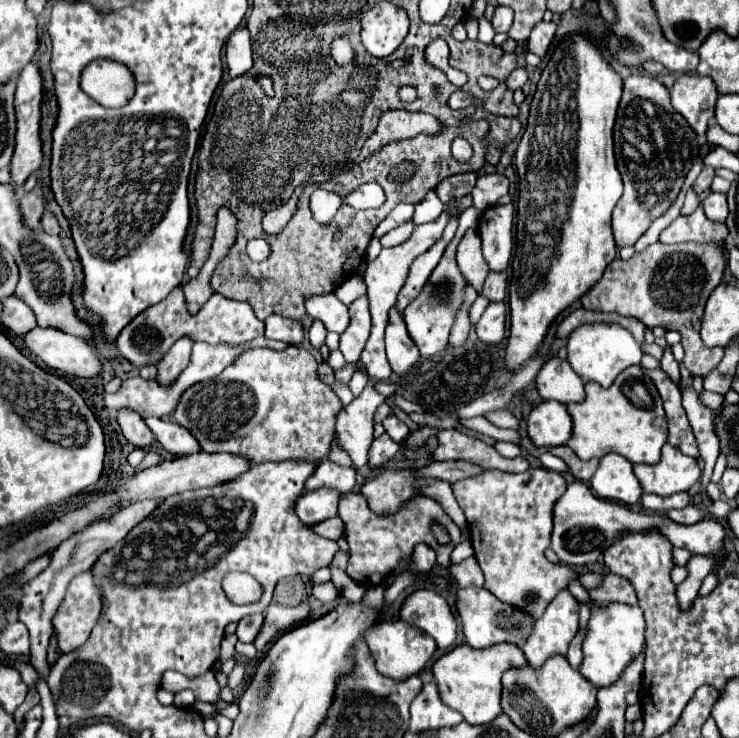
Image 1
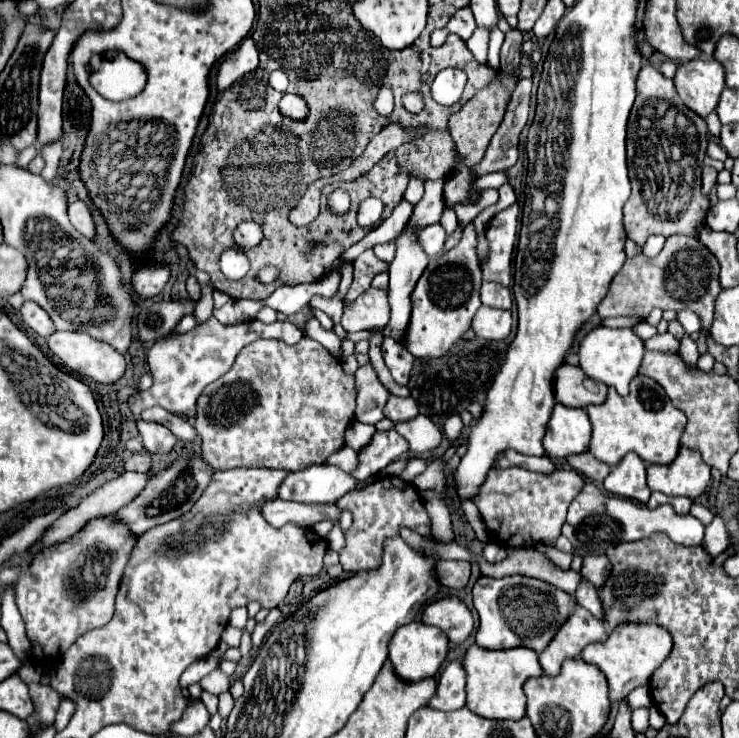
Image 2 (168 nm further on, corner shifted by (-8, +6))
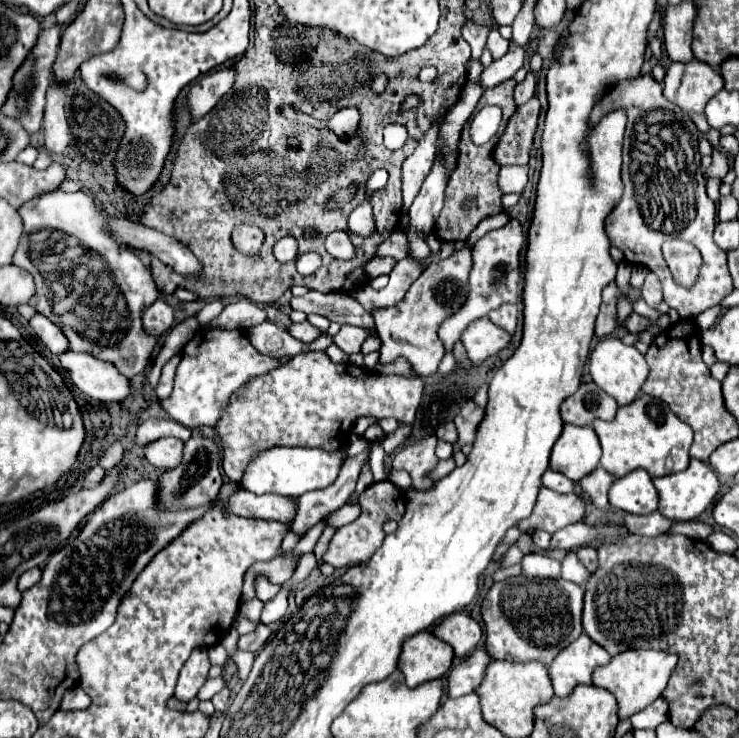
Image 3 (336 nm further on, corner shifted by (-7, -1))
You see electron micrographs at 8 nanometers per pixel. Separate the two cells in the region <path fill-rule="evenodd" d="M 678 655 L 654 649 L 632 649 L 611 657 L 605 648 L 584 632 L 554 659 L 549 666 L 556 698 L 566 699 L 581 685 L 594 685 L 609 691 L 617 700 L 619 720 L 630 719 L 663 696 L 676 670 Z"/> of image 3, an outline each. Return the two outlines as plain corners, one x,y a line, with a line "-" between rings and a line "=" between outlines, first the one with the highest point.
584,632
554,659
549,666
556,698
566,699
581,685
591,685
596,669
608,665
611,655
=
632,649
611,658
608,665
599,667
592,676
592,685
609,691
617,700
619,720
630,719
663,696
676,670
678,655
654,649

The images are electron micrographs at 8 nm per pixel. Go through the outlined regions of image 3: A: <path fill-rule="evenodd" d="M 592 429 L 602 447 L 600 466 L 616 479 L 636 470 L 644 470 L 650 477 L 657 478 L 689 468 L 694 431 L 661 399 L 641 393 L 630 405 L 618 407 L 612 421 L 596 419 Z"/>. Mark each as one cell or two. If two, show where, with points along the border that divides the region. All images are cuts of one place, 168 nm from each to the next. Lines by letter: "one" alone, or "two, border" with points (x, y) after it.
A: one

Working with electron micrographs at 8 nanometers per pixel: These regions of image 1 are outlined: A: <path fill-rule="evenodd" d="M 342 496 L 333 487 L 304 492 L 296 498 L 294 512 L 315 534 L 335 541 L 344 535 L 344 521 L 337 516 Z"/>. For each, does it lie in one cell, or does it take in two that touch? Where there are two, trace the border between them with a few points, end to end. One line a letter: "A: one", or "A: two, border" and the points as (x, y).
A: two, border (336, 516), (327, 517), (309, 527)

